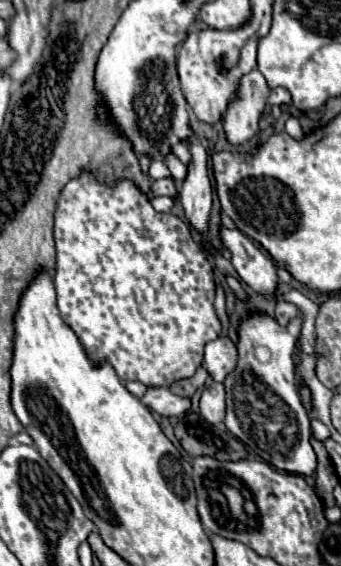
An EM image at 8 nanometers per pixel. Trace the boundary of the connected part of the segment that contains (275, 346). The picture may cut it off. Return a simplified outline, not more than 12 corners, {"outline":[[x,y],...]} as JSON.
{"outline":[[240,321],[224,425],[276,469],[312,475],[288,327]]}

